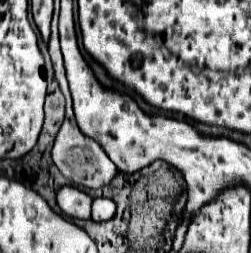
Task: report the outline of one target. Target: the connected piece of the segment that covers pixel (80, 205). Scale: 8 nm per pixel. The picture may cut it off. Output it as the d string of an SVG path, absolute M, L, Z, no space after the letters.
M62 186L56 192L56 202L58 208L70 218L84 218L84 220L90 218L92 198L74 186Z

